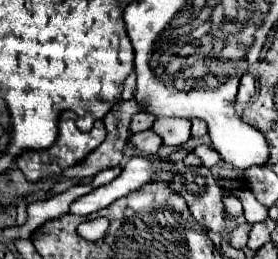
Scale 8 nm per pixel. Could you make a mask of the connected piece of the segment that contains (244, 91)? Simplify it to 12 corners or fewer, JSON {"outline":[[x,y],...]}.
{"outline":[[245,73],[237,101],[249,103],[255,97],[255,79]]}

